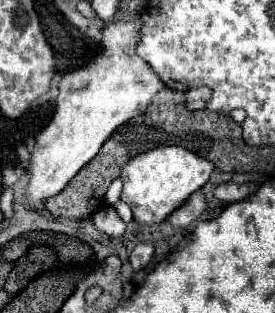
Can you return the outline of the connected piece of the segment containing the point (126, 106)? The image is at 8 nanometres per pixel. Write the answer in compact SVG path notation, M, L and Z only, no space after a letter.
M140 19L108 23L102 31L102 53L96 57L96 61L60 79L56 113L52 121L38 133L34 151L30 155L30 181L24 189L24 199L30 207L36 207L60 193L68 185L68 181L90 159L94 159L104 141L122 123L144 113L152 97L164 87L162 79L154 75L152 67L138 59L134 51L134 41L138 39L138 25Z

